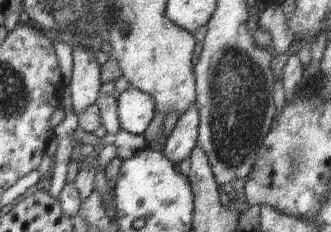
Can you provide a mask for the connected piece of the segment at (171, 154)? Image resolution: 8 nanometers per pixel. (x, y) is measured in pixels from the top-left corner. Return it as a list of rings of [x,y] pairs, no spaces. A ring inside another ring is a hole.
[[[193,102],[178,118],[168,136],[163,153],[176,165],[190,157],[191,150],[197,146],[198,105]]]

